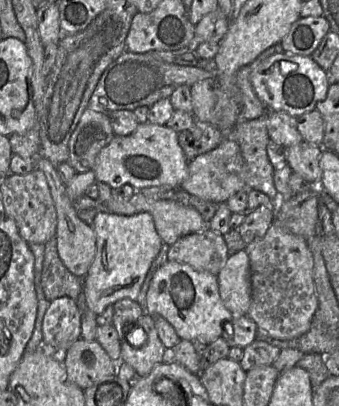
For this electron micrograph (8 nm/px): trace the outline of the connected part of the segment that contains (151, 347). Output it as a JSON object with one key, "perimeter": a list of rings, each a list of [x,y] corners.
{"perimeter":[[[144,312],[136,321],[136,326],[143,328],[147,340],[140,347],[132,346],[125,336],[121,339],[120,360],[129,364],[136,373],[136,377],[144,377],[152,368],[169,357],[169,351],[159,339],[153,316]]]}

